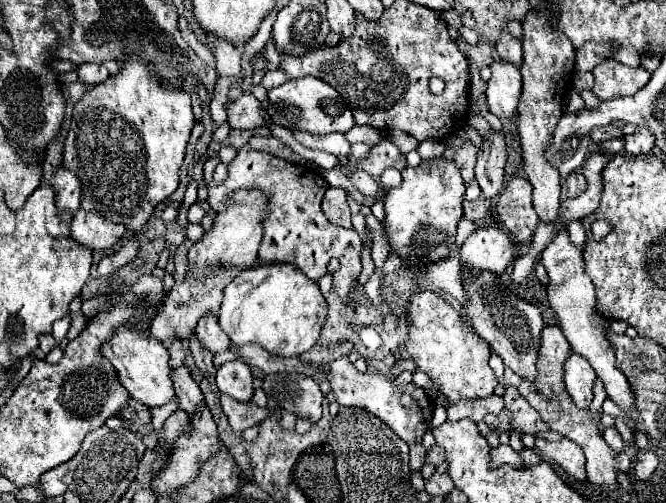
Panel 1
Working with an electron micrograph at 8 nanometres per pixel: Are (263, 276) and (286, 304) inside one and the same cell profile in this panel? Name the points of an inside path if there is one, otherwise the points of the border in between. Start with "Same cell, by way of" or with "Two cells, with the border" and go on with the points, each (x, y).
Same cell, by way of (274, 272)

